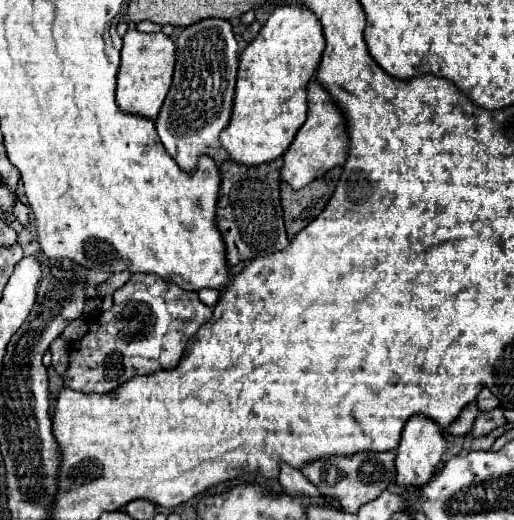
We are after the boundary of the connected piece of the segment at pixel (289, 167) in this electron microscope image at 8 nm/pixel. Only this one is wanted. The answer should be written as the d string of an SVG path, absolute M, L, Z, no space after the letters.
M313 79L307 85L307 121L297 131L293 143L283 155L281 181L289 183L293 189L301 189L311 183L315 177L321 177L335 165L343 165L349 141L345 133L345 121L337 105L331 101L327 91Z

